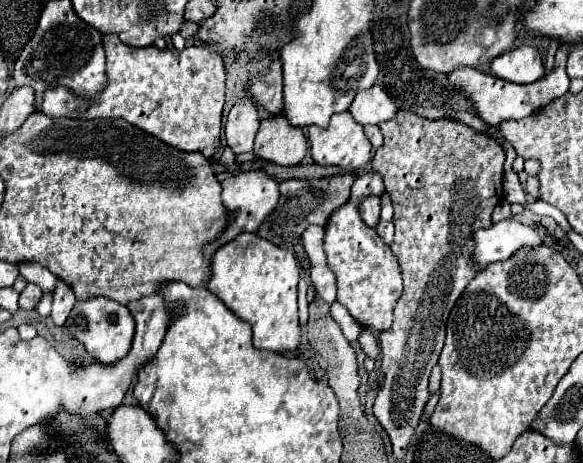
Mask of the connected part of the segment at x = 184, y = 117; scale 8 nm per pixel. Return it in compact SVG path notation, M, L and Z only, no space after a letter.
M105 34L103 48L107 56L107 86L93 100L81 100L63 86L47 88L41 102L43 114L51 118L79 120L123 118L173 148L183 152L201 152L205 158L215 156L221 148L225 64L211 46L197 44L185 48L179 56L173 56L167 48L133 48L123 44L119 36Z

